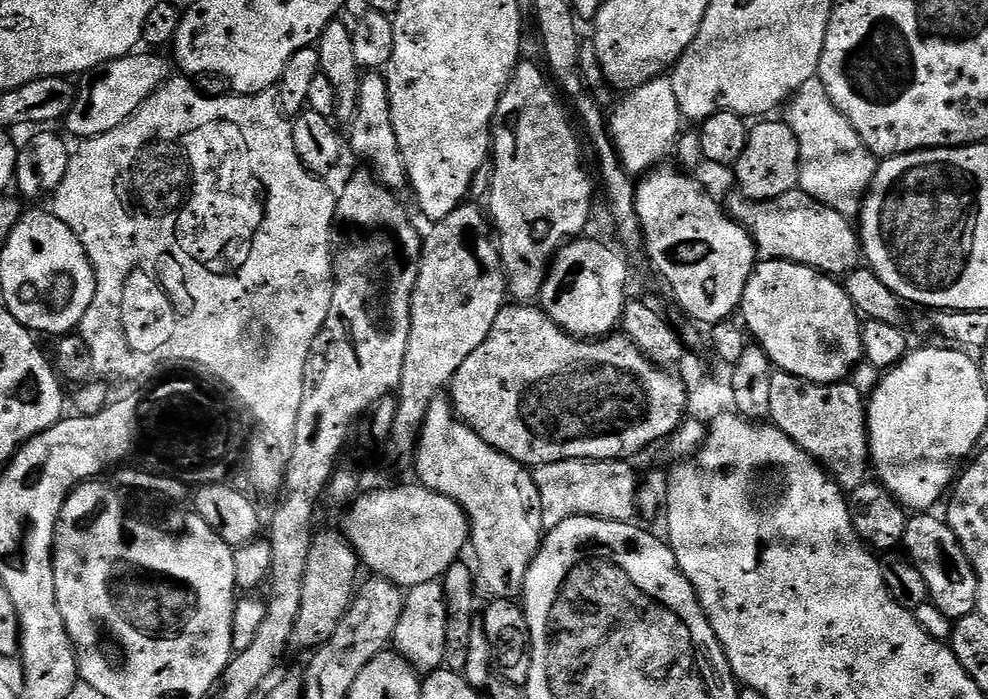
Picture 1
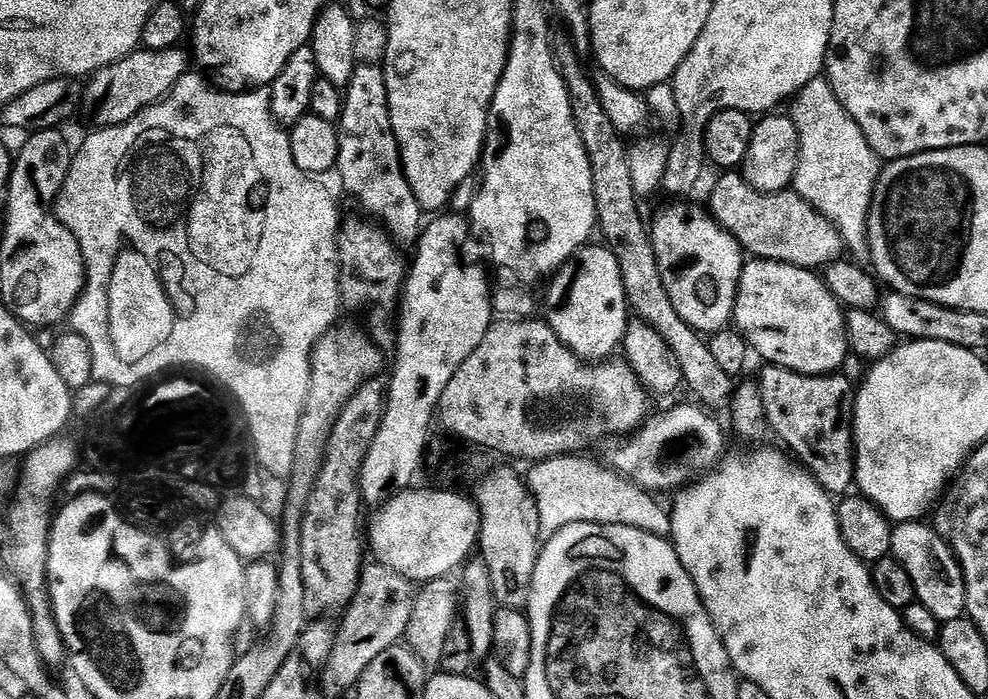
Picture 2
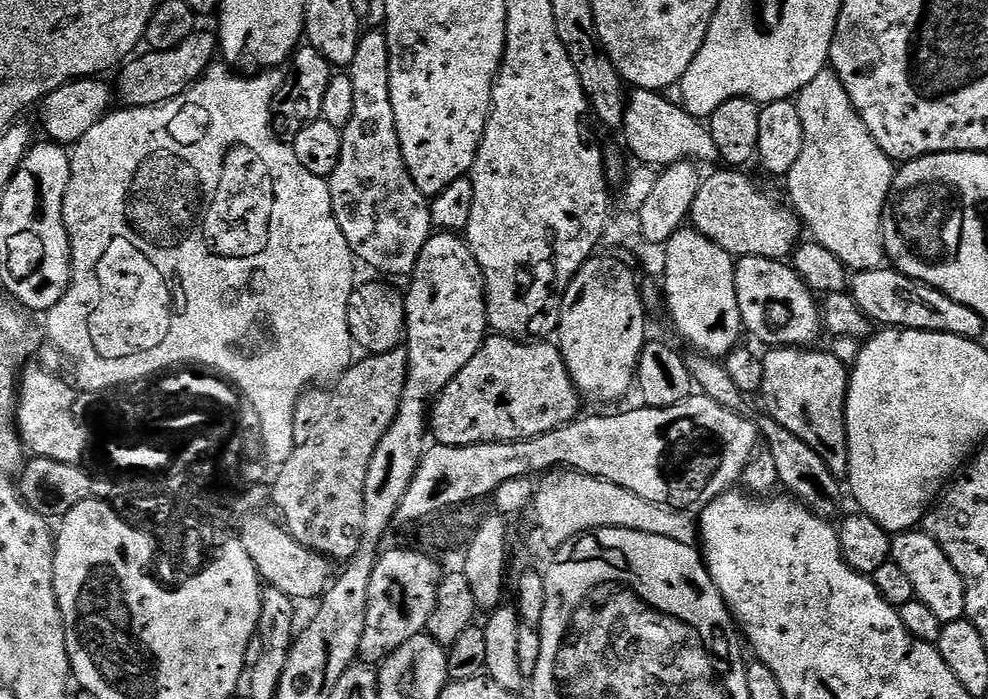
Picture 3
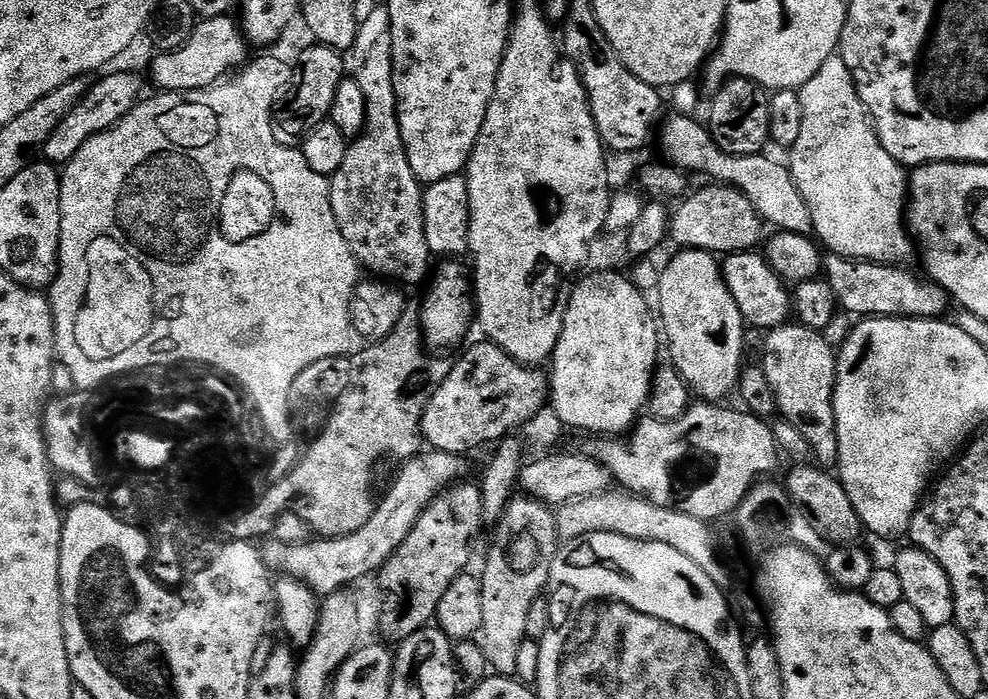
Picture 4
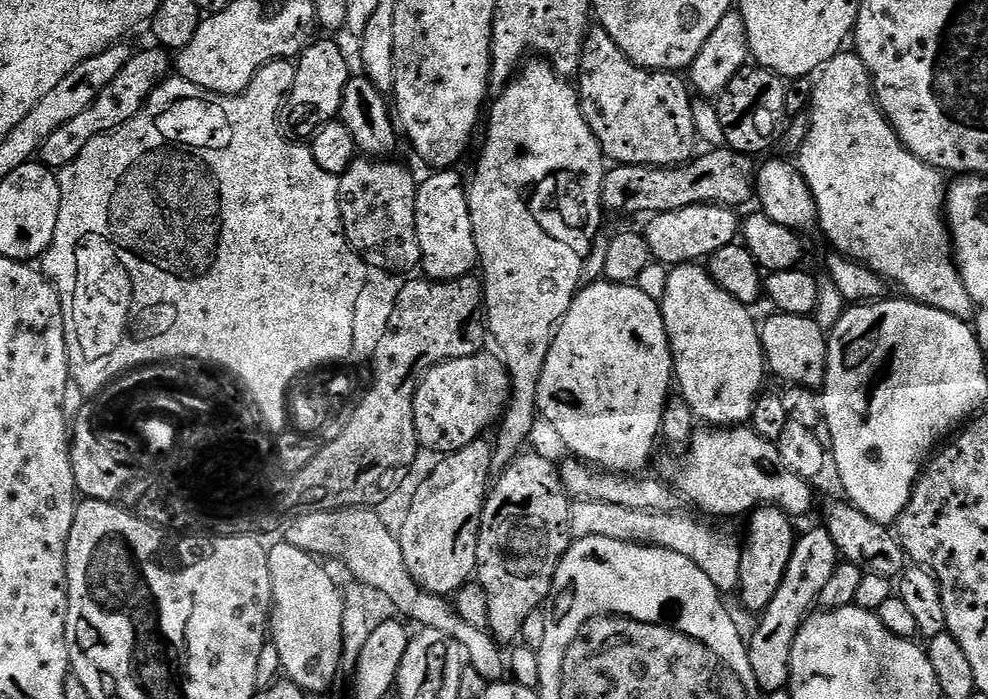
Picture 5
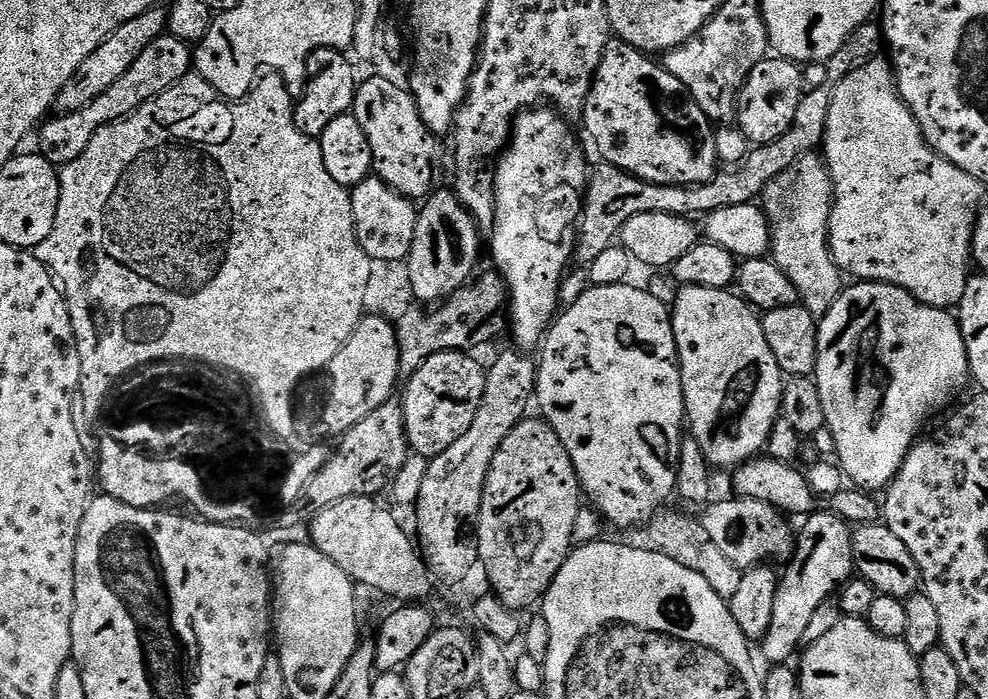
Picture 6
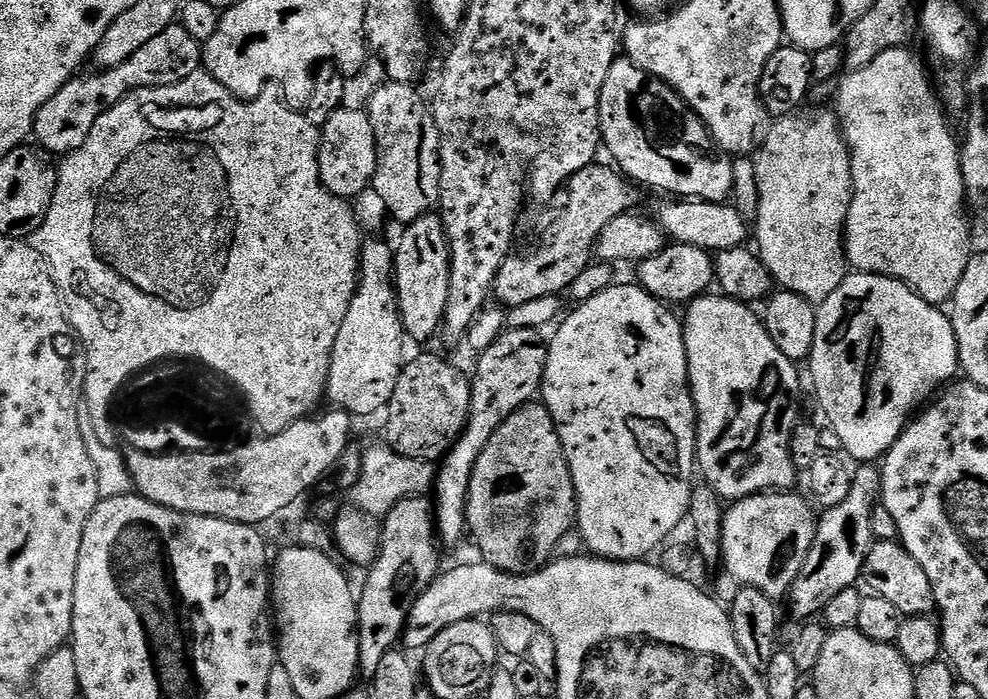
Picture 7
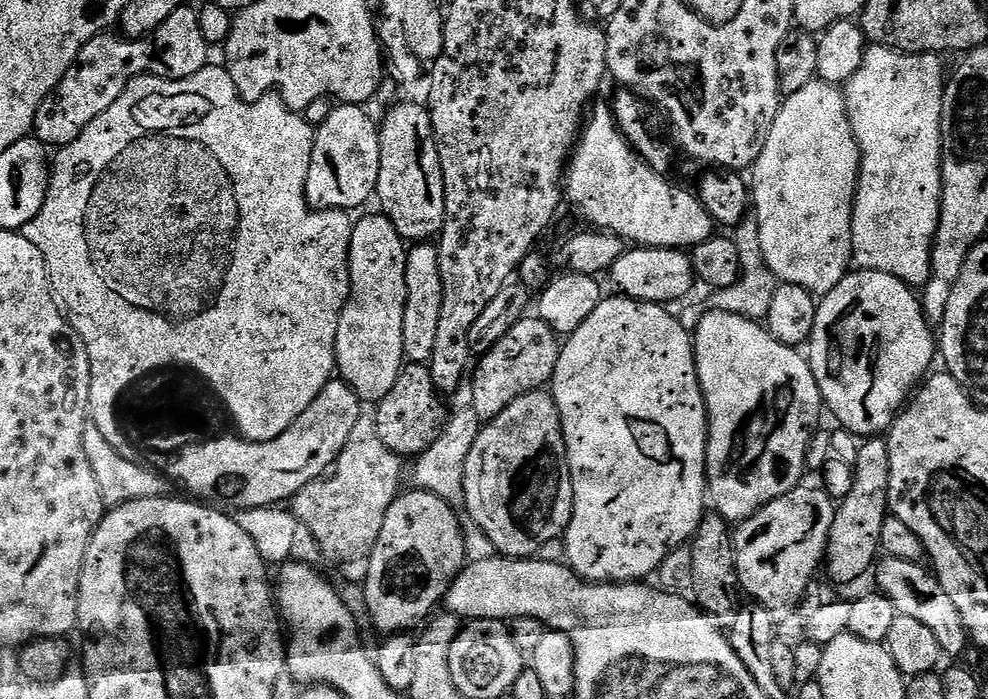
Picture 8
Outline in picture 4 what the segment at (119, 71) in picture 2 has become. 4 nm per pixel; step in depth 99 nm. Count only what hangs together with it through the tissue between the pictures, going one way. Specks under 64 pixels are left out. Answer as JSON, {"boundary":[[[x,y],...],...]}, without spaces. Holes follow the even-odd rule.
{"boundary":[[[231,15],[201,19],[192,31],[192,37],[181,48],[159,53],[152,64],[152,80],[157,89],[160,92],[201,92],[235,73],[249,59],[250,45],[241,25],[232,19]]]}

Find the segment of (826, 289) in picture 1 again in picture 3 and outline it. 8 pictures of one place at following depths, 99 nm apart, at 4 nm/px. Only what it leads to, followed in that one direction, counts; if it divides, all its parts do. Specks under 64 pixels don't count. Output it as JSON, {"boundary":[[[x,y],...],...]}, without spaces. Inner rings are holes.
{"boundary":[[[741,256],[736,260],[736,293],[743,331],[772,348],[807,348],[822,336],[822,308],[795,268],[782,260]]]}

